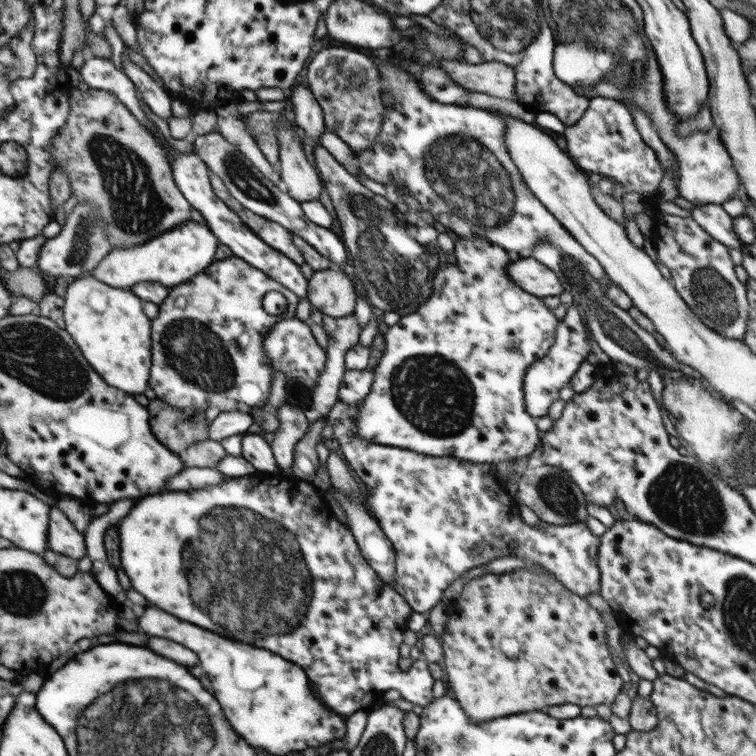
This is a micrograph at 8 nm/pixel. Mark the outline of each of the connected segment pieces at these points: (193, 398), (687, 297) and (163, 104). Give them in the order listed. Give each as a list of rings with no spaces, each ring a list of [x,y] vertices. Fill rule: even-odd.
[[[234,256],[215,260],[183,285],[173,286],[164,302],[158,305],[158,315],[151,320],[152,372],[149,386],[156,393],[156,398],[164,400],[174,409],[194,407],[206,410],[216,407],[220,412],[249,413],[252,409],[265,406],[272,386],[273,368],[263,342],[277,322],[295,317],[299,298],[263,271]],[[270,290],[276,290],[286,297],[286,309],[280,315],[270,315],[262,307],[262,299]]]
[[[659,210],[655,214],[665,216],[662,218],[665,224],[655,225],[653,232],[658,261],[672,273],[678,294],[700,322],[718,334],[734,340],[744,340],[750,309],[747,286],[740,282],[734,272],[729,248],[712,238],[692,217],[664,214]]]
[[[127,48],[122,56],[126,75],[131,78],[137,90],[142,93],[142,100],[150,108],[150,112],[156,114],[162,120],[168,121],[170,116],[173,116],[172,101],[174,98],[167,94],[164,88],[160,87],[154,79],[147,77],[147,73],[142,70],[142,67],[129,60],[129,55],[132,54],[130,48]]]

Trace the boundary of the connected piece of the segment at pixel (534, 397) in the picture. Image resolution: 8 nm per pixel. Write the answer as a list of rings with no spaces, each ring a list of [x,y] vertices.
[[[568,309],[565,317],[559,320],[554,342],[548,349],[546,356],[535,360],[527,368],[524,375],[524,403],[526,403],[526,412],[530,416],[536,418],[546,416],[550,405],[559,400],[560,388],[570,383],[571,378],[580,368],[580,364],[587,360],[588,352],[590,352],[590,343],[588,341],[588,330],[584,327],[577,309]]]

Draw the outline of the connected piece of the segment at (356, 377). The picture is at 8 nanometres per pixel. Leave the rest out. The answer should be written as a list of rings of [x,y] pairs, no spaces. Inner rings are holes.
[[[347,370],[339,388],[338,402],[344,402],[346,406],[359,406],[370,392],[373,381],[373,373],[364,370]]]

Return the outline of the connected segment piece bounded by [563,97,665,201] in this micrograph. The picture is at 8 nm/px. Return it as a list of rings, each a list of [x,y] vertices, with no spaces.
[[[592,97],[589,99],[588,110],[582,115],[582,118],[568,126],[563,133],[564,138],[568,141],[568,155],[580,170],[600,174],[602,177],[607,177],[616,182],[621,188],[622,192],[626,193],[640,193],[655,201],[656,189],[662,182],[662,177],[665,172],[658,161],[656,152],[647,146],[640,136],[634,124],[634,118],[630,109],[622,102],[614,100],[613,98]]]

